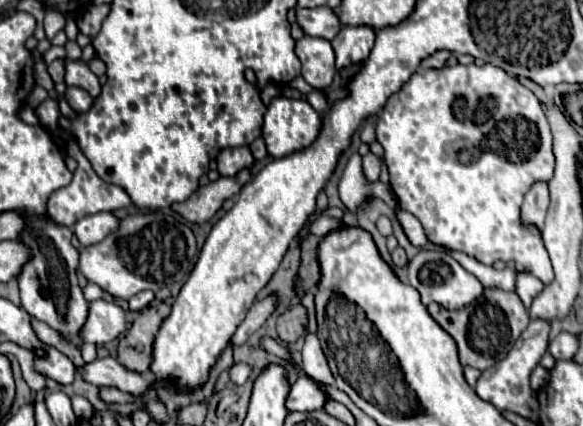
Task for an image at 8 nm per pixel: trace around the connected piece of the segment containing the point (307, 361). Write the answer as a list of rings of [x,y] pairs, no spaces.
[[[306,332],[304,336],[304,348],[302,348],[302,368],[308,376],[320,380],[320,382],[326,382],[326,384],[334,384],[334,378],[332,378],[332,372],[328,368],[328,362],[326,362],[326,356],[320,348],[320,342],[318,338],[312,334],[312,332]]]

